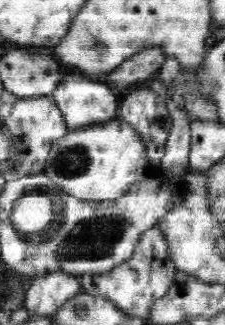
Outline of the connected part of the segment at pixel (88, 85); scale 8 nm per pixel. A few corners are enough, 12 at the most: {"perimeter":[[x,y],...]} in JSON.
{"perimeter":[[63,78],[51,95],[68,131],[117,118],[105,82]]}

